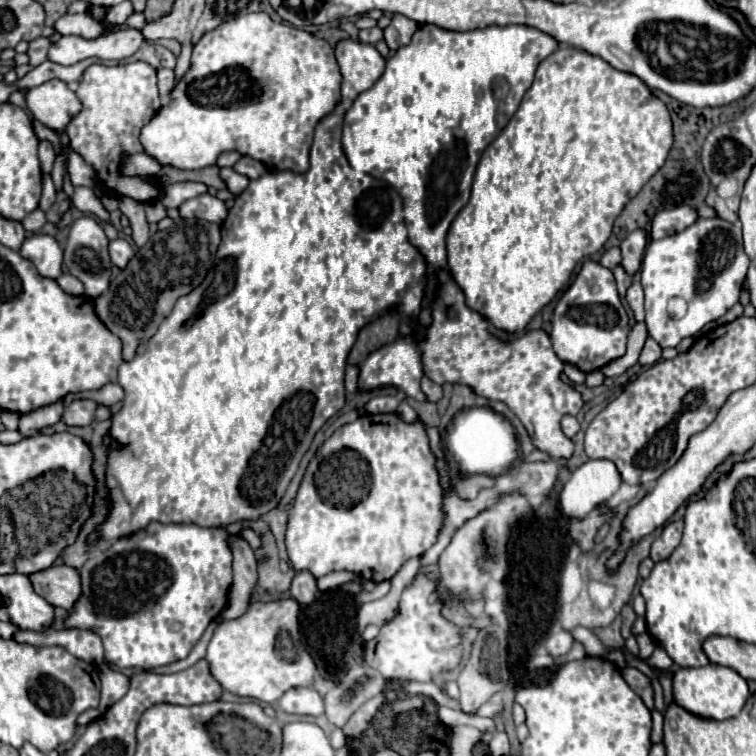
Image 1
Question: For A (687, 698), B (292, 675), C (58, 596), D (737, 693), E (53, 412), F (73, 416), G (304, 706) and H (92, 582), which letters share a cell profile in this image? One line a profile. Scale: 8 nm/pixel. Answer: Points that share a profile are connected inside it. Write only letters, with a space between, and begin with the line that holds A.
A D
B
C
E
F
G
H

